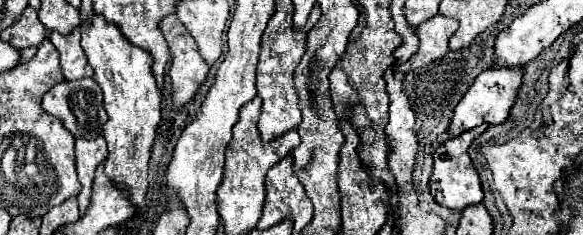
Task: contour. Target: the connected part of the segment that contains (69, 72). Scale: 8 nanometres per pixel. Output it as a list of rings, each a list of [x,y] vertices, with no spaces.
[[[80,28],[68,36],[50,32],[50,42],[60,54],[60,70],[66,80],[78,80],[84,76],[94,76],[94,70],[88,66],[86,54],[80,46]]]

